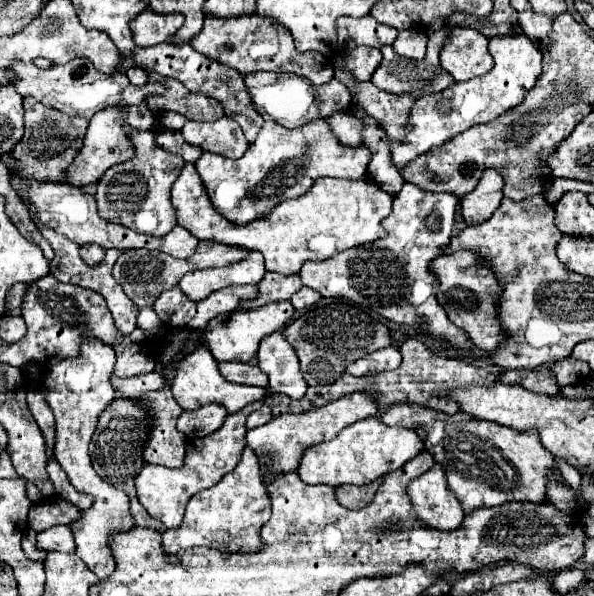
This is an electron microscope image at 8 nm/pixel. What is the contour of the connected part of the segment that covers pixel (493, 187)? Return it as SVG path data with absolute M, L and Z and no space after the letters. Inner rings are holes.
M486 169L474 191L462 197L462 217L466 225L480 225L492 217L502 201L502 177L494 169Z

